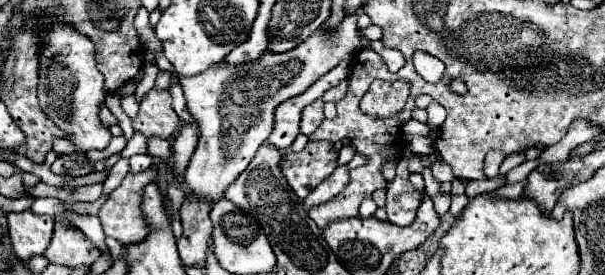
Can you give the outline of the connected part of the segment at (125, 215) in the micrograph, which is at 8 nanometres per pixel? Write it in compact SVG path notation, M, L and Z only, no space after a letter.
M145 170L139 174L129 174L121 182L121 186L111 192L109 200L99 210L99 218L103 224L105 236L113 236L121 244L139 242L141 238L145 238L145 220L141 220L139 204L141 204L141 186L145 186L145 182L149 182L149 178L157 178L157 170Z

